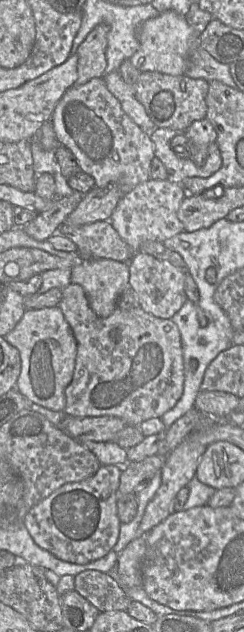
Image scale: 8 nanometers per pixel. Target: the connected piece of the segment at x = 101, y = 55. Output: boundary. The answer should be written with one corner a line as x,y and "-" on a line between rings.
98,24
78,47
78,78
75,85
83,85
93,78
104,78
108,32
108,25

